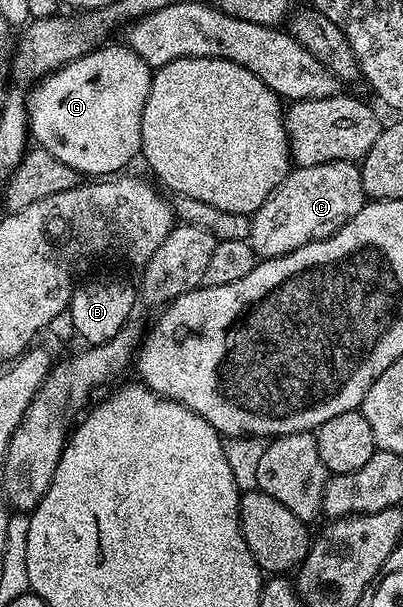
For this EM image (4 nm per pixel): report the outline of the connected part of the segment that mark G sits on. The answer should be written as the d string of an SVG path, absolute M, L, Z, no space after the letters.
M125 43L110 44L107 48L95 47L86 55L68 62L39 79L28 95L34 99L34 110L26 112L30 123L29 135L39 148L48 150L52 158L60 158L64 166L72 166L86 178L106 178L118 174L133 156L139 155L142 147L142 111L148 102L150 65L140 58Z

